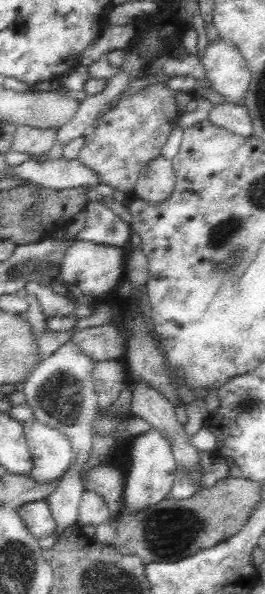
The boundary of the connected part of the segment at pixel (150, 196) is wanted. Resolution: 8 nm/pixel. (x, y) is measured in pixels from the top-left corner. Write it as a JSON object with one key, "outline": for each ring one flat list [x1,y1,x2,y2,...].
{"outline":[[160,155,140,169,134,196,151,204,160,203,170,197,175,182,173,162]]}

